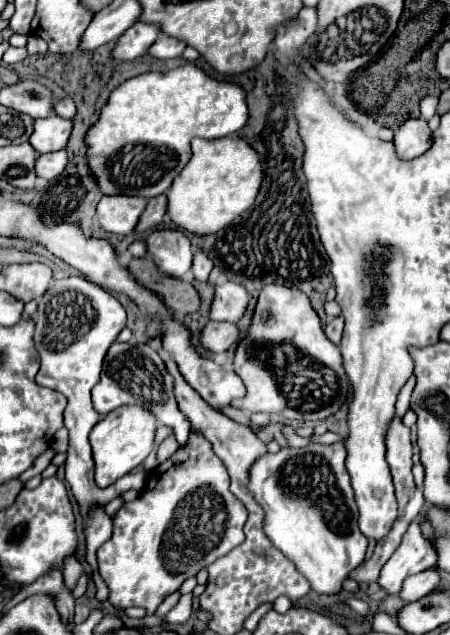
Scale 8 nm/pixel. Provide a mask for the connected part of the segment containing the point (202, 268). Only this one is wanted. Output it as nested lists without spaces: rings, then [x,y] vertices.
[[[196,250],[194,252],[194,264],[192,264],[194,278],[200,282],[206,282],[210,270],[212,270],[212,260],[208,258],[208,254],[204,254],[204,250]]]

